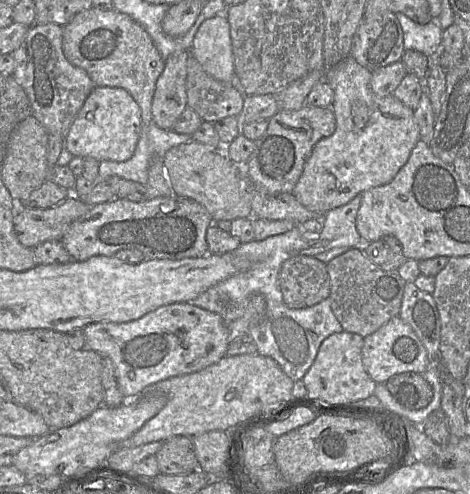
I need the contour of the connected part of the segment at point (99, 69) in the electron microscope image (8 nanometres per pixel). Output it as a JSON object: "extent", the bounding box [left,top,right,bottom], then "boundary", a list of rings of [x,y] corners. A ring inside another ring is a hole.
{"extent":[62,7,165,132],"boundary":[[[91,7],[76,14],[62,32],[66,59],[87,72],[96,87],[119,87],[130,93],[141,109],[141,131],[146,132],[152,119],[152,101],[156,83],[165,68],[147,31],[129,15],[115,9]]]}

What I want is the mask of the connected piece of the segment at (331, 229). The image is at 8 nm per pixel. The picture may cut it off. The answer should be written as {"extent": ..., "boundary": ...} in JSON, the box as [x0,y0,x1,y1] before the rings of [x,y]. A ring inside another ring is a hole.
{"extent":[299,194,363,256],"boundary":[[[358,194],[348,203],[321,215],[323,230],[318,236],[313,237],[313,240],[320,242],[319,245],[310,243],[299,255],[315,256],[336,247],[362,247],[363,239],[356,229],[356,217],[361,201],[362,194]]]}

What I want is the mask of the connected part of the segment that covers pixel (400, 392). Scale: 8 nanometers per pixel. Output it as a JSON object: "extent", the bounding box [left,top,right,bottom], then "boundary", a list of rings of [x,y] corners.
{"extent":[385,372,433,410],"boundary":[[[404,372],[391,376],[385,386],[394,398],[410,410],[426,407],[432,400],[433,389],[422,374]]]}

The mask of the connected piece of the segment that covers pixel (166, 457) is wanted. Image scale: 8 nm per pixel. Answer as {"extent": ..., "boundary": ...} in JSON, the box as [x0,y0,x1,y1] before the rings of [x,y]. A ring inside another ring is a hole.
{"extent":[155,435,198,475],"boundary":[[[178,435],[164,441],[155,454],[161,474],[181,475],[198,469],[191,437]]]}

